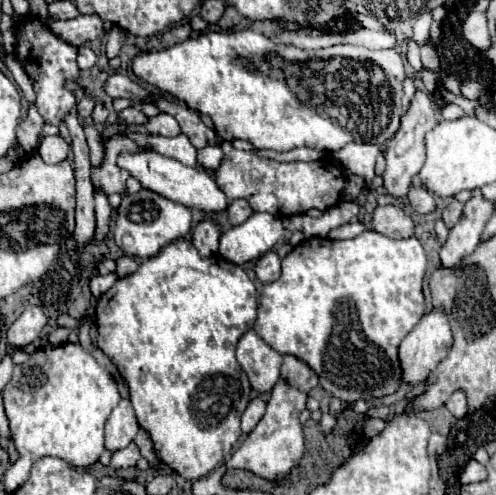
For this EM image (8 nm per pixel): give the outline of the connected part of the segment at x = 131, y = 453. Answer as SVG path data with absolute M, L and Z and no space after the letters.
M132 442L130 446L126 446L126 448L122 448L122 450L116 450L114 454L112 454L112 466L116 468L116 470L124 470L124 468L132 468L132 466L136 466L136 462L140 460L140 450L138 450L138 446Z

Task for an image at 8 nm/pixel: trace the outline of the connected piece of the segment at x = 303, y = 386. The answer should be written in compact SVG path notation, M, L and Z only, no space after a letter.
M292 354L284 356L282 378L286 378L288 384L292 384L294 388L298 388L302 392L310 392L320 384L316 372L306 362L302 362L300 358L296 358Z

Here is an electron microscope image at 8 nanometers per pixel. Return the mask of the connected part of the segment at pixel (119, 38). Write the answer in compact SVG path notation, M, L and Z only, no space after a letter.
M112 26L112 30L108 32L108 42L106 42L106 56L114 58L118 56L122 44L126 40L126 32L120 26Z

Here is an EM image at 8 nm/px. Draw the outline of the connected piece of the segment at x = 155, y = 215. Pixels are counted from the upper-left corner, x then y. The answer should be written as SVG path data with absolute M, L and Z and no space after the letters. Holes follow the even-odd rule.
M140 190L136 194L126 194L120 208L118 208L118 218L116 218L116 228L114 228L114 240L116 244L134 258L150 258L160 252L166 244L172 240L178 240L190 232L192 226L192 216L190 210L182 204L176 204L160 194L154 194L150 190ZM134 212L142 212L142 218L132 218Z

